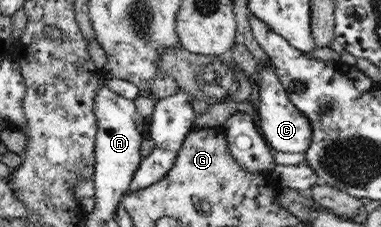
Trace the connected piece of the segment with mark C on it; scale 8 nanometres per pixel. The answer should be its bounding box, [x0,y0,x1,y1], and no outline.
[258,65,313,153]

